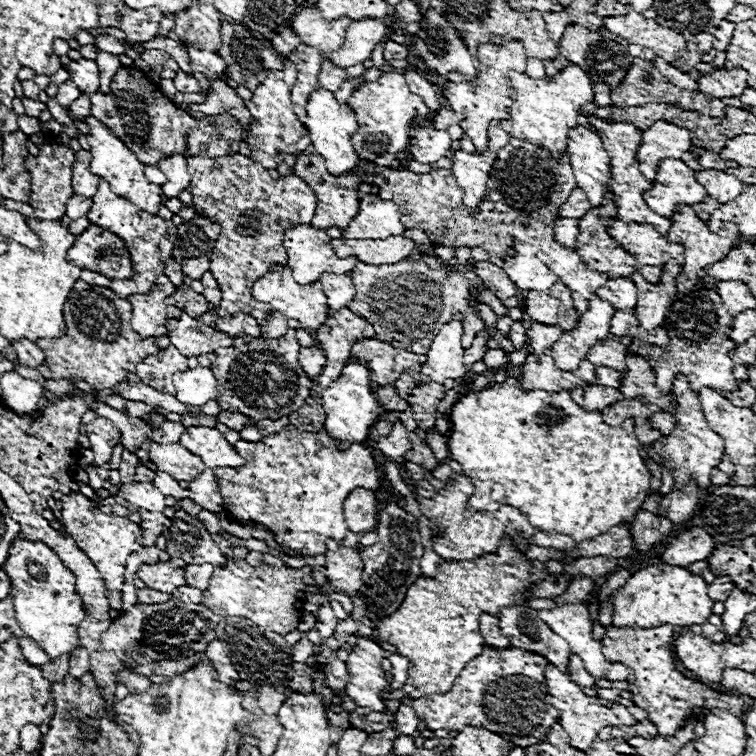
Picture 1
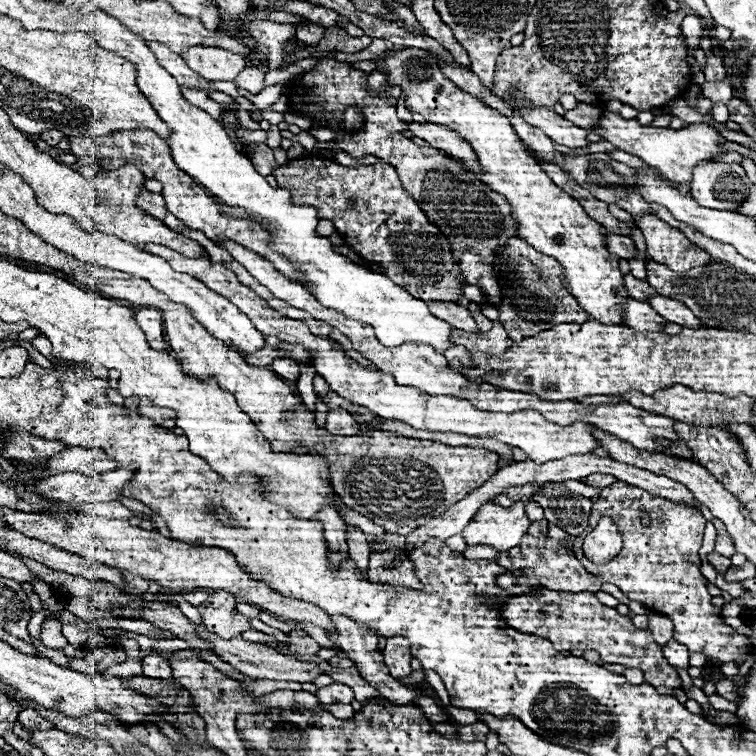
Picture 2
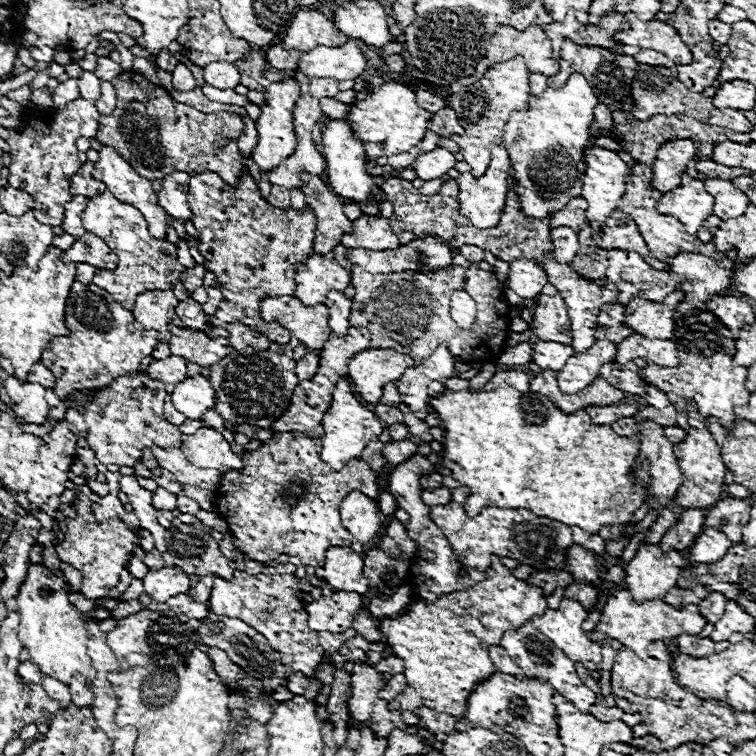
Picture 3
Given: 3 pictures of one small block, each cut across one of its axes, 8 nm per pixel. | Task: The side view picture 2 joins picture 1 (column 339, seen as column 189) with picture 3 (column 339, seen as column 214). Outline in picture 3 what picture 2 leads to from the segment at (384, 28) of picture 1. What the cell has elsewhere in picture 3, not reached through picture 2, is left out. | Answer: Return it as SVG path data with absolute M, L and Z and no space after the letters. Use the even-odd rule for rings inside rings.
M350 38L344 46L338 48L328 48L328 46L312 48L310 52L300 56L296 66L308 78L356 80L366 68L366 58L356 46L356 40Z

